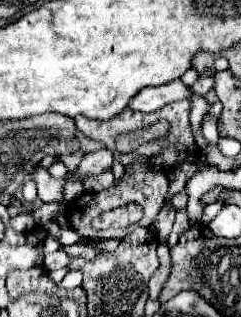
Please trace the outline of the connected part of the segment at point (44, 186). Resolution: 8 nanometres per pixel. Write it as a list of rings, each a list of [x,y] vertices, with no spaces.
[[[37,167],[35,169],[33,181],[37,183],[37,191],[39,191],[39,199],[41,201],[59,201],[59,203],[63,201],[61,191],[63,191],[65,181],[59,183],[57,179],[53,179],[45,167]]]

